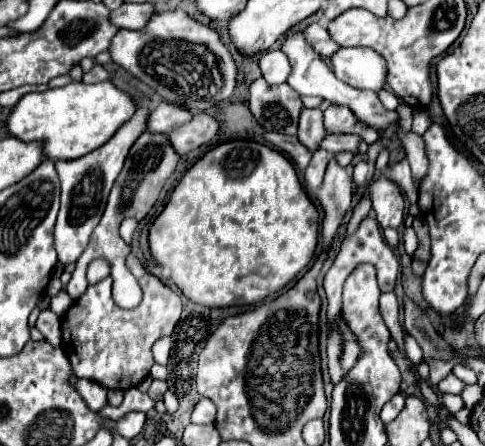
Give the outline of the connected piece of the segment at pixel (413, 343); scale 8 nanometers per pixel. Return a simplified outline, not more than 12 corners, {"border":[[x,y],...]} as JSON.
{"border":[[405,333],[403,347],[413,364],[423,361],[421,347],[413,335]]}

